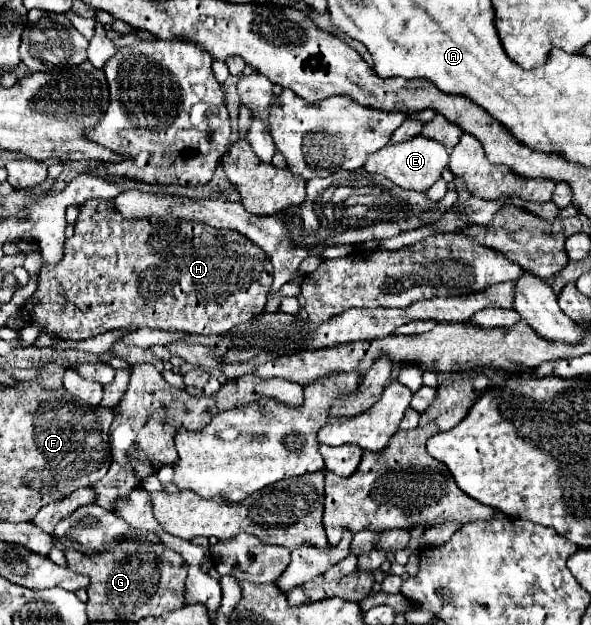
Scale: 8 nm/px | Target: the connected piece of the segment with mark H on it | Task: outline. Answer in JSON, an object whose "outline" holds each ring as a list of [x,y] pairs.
{"outline":[[[98,197],[80,205],[74,229],[74,235],[64,243],[62,259],[56,265],[42,265],[38,273],[38,289],[22,307],[26,311],[24,319],[40,323],[42,333],[82,341],[106,331],[138,325],[164,331],[224,335],[234,325],[264,313],[272,265],[262,249],[254,247],[254,243],[236,231],[174,219],[170,215],[166,219],[124,219],[116,211],[114,201]]]}

